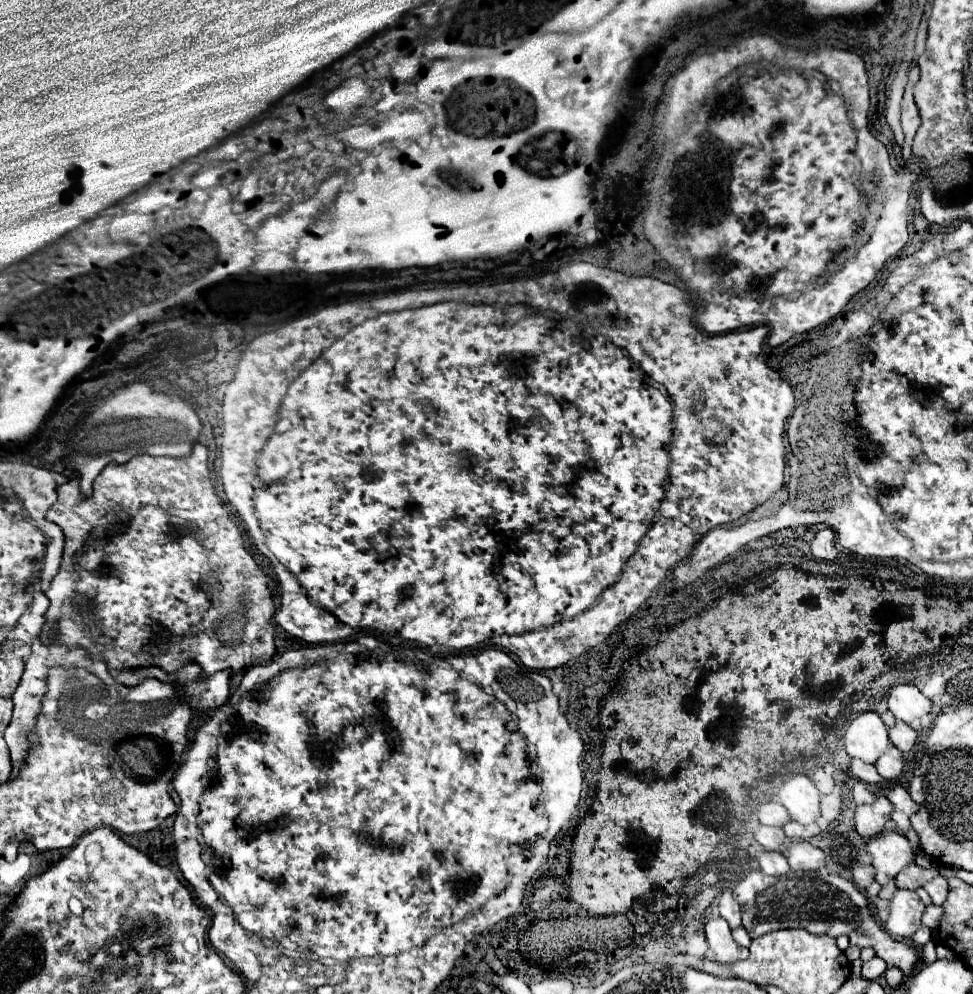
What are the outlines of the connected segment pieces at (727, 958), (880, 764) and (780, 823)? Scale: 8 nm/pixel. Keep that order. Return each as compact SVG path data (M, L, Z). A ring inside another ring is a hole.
M714 917L706 921L706 941L708 941L708 959L730 965L748 957L748 949L740 947L730 933L728 923L722 917Z
M896 747L888 749L888 751L876 761L876 769L878 769L878 773L880 773L886 781L898 779L898 777L902 775L902 769L904 769L904 757L902 757L902 753L900 753Z
M774 801L760 803L758 809L756 809L756 813L758 813L760 823L770 825L770 827L784 827L784 825L790 821L788 811L786 811L782 805L774 803Z

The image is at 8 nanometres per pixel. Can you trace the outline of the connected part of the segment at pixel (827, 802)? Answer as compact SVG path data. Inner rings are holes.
M838 789L836 793L824 797L824 801L822 801L822 817L832 823L838 817L840 807L842 807L842 791Z

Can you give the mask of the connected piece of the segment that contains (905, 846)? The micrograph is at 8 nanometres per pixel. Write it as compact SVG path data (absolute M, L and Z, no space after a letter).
M896 831L868 839L866 849L874 859L872 865L876 869L876 881L882 885L888 883L888 879L894 879L906 865L914 863L914 851L908 839Z

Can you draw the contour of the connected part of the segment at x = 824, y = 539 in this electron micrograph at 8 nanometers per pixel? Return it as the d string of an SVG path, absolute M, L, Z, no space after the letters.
M820 529L812 541L812 555L816 559L824 559L824 561L834 561L838 555L836 549L836 535L832 529Z

